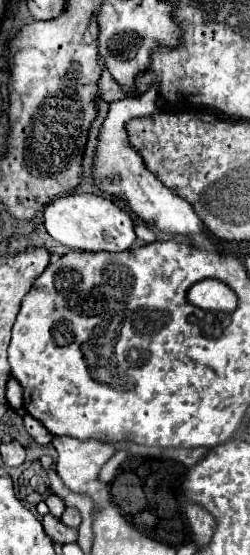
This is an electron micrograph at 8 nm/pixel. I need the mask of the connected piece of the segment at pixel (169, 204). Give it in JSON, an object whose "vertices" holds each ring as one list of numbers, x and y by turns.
{"vertices":[[148,89,138,97,126,97,110,103,108,115,100,127,100,139,92,159,92,181,102,193,110,197,118,197,138,217,152,219,154,221,152,225,156,231,166,235,194,235,194,233,200,233,204,225,200,217,194,213,192,205,182,197,174,195,168,187,164,187,162,181,152,171,146,169,142,155,138,155,138,151,128,141,126,123,136,117,154,115,158,111,156,99,158,99,156,89]]}

